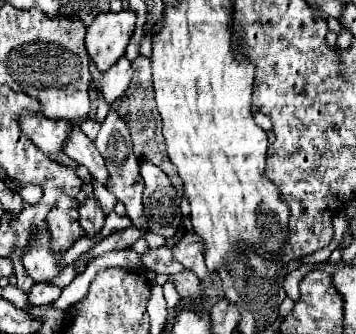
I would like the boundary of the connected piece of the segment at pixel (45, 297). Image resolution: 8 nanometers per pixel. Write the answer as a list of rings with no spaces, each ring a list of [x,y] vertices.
[[[38,282],[28,290],[28,300],[30,300],[30,304],[36,304],[36,306],[50,304],[60,296],[60,292],[62,290],[50,282]]]

